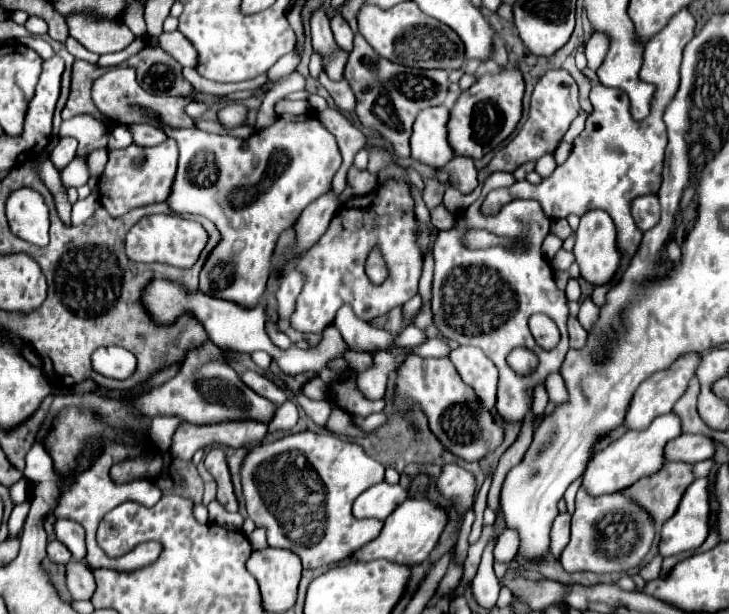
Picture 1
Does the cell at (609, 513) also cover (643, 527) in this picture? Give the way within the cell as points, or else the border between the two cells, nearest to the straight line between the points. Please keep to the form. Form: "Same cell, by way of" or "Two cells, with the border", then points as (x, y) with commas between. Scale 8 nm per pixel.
Same cell, by way of (629, 509)

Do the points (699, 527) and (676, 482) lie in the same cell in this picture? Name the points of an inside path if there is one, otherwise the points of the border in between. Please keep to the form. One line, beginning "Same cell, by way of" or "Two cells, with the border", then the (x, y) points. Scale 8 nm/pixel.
Two cells, with the border (659, 530), (662, 528), (663, 523), (675, 514), (685, 491), (693, 484), (696, 478)

